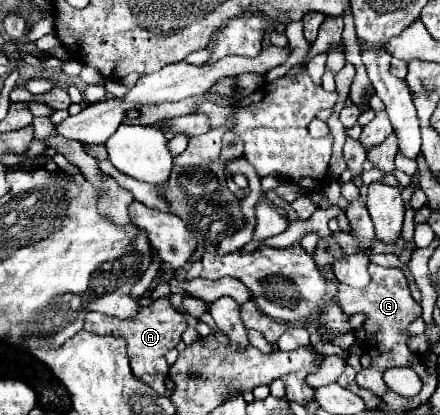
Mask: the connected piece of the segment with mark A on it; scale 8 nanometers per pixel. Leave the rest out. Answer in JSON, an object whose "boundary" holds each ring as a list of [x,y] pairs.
{"boundary":[[[168,297],[156,299],[148,307],[140,307],[136,317],[132,317],[132,319],[114,319],[114,317],[106,317],[102,313],[90,313],[84,319],[84,329],[92,331],[92,333],[114,335],[114,337],[124,337],[126,339],[130,367],[134,367],[136,377],[140,381],[148,383],[158,395],[166,395],[164,379],[166,379],[166,373],[168,373],[168,365],[166,365],[164,355],[182,341],[182,333],[186,331],[186,325],[188,325],[186,319],[170,305]]]}

